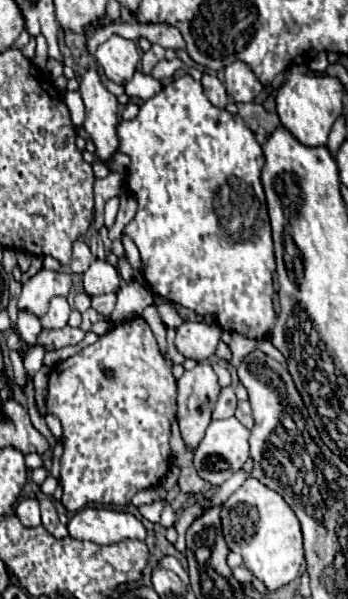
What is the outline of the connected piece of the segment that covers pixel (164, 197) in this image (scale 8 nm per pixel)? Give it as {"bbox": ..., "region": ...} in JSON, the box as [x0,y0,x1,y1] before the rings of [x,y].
{"bbox":[117,75,277,339],"region":[[[185,75],[169,85],[163,87],[163,91],[159,91],[155,97],[147,99],[137,117],[131,121],[121,121],[117,127],[119,133],[119,151],[127,153],[131,157],[131,167],[129,167],[129,175],[127,175],[127,183],[129,183],[129,191],[135,195],[139,209],[137,215],[125,225],[123,233],[129,235],[139,253],[141,253],[141,261],[143,261],[143,275],[151,287],[153,293],[161,295],[167,301],[173,301],[185,309],[195,311],[197,315],[205,315],[211,313],[217,323],[221,325],[221,329],[225,331],[235,331],[247,339],[267,339],[277,315],[273,309],[273,271],[275,271],[275,257],[273,257],[273,241],[271,241],[271,225],[269,225],[269,215],[267,215],[267,203],[265,203],[265,193],[263,193],[263,185],[261,185],[261,169],[265,165],[265,157],[261,151],[261,145],[257,143],[253,131],[243,123],[243,119],[239,115],[231,115],[225,109],[219,109],[215,105],[211,105],[211,101],[205,97],[203,87],[199,81],[195,81],[191,75]]]}

